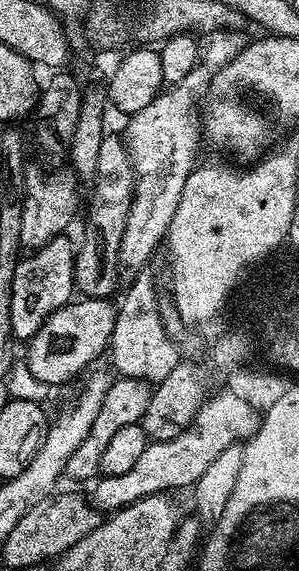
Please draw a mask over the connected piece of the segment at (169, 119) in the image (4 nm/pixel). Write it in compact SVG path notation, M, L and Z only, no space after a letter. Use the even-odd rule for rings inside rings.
M239 30L213 34L202 47L203 65L186 73L182 81L161 90L154 102L127 120L126 142L132 168L136 170L136 189L126 217L126 229L122 229L119 266L123 270L125 267L131 273L143 272L156 246L165 242L170 221L174 221L174 213L178 213L178 201L182 201L182 189L186 189L186 181L198 163L196 149L202 140L202 111L198 104L211 85L213 74L246 46L246 39L240 35Z

